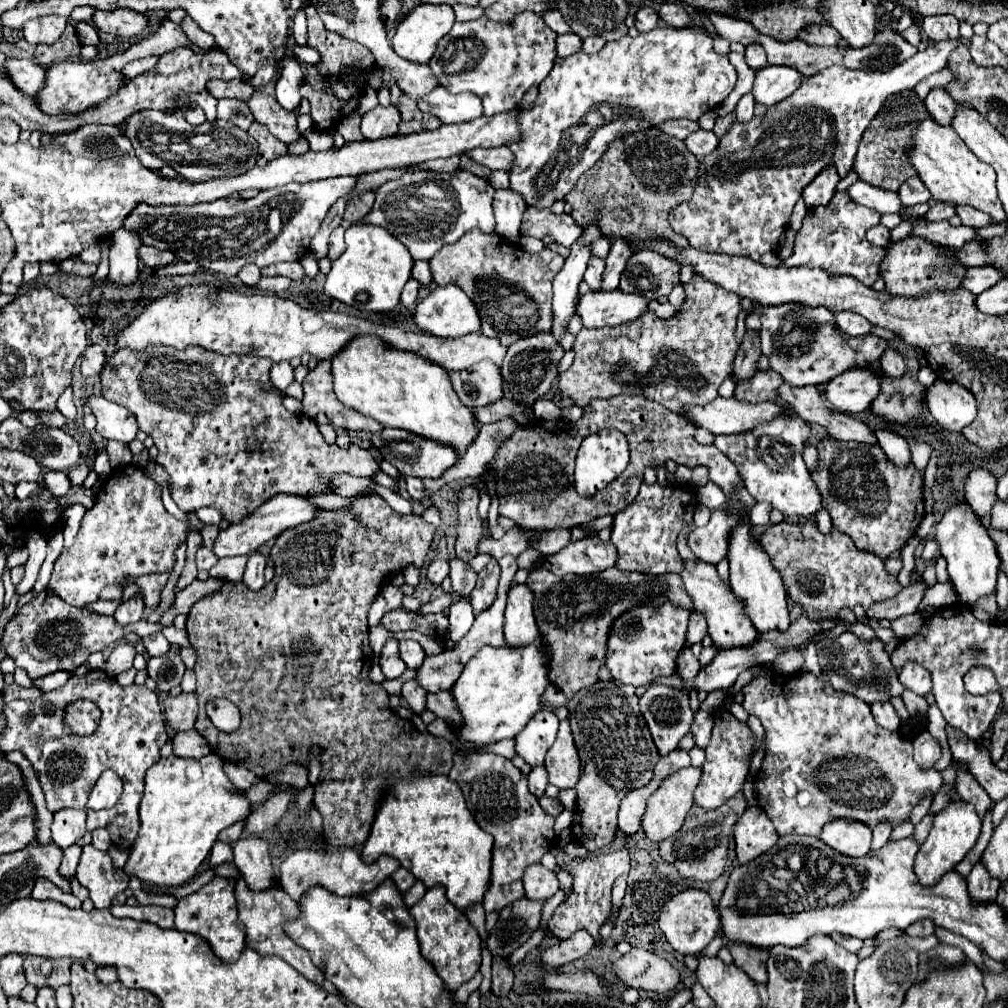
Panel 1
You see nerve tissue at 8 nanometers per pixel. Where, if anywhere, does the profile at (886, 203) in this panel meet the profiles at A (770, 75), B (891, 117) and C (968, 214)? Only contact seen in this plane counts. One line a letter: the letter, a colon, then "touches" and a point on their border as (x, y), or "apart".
A: apart
B: touches (877, 186)
C: apart

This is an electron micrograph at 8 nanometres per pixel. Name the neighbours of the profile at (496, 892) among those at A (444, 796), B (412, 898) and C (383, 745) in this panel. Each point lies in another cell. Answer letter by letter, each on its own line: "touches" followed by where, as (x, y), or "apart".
A: touches (481, 828)
B: apart
C: touches (452, 763)

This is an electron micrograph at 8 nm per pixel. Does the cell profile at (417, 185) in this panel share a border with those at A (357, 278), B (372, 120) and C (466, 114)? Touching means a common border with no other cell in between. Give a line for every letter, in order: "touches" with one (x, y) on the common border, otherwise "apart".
A: touches (391, 236)
B: apart
C: apart

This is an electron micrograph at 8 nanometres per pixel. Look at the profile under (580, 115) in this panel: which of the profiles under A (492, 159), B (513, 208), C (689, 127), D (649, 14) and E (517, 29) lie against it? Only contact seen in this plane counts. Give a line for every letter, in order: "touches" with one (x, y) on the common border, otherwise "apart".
A: touches (513, 156)
B: touches (519, 194)
C: touches (678, 119)
D: touches (648, 30)
E: touches (549, 72)

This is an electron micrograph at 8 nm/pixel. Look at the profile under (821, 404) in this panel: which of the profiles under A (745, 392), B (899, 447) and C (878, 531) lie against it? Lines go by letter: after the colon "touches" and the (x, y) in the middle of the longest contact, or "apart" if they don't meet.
A: touches (779, 395)
B: touches (876, 437)
C: touches (850, 440)

